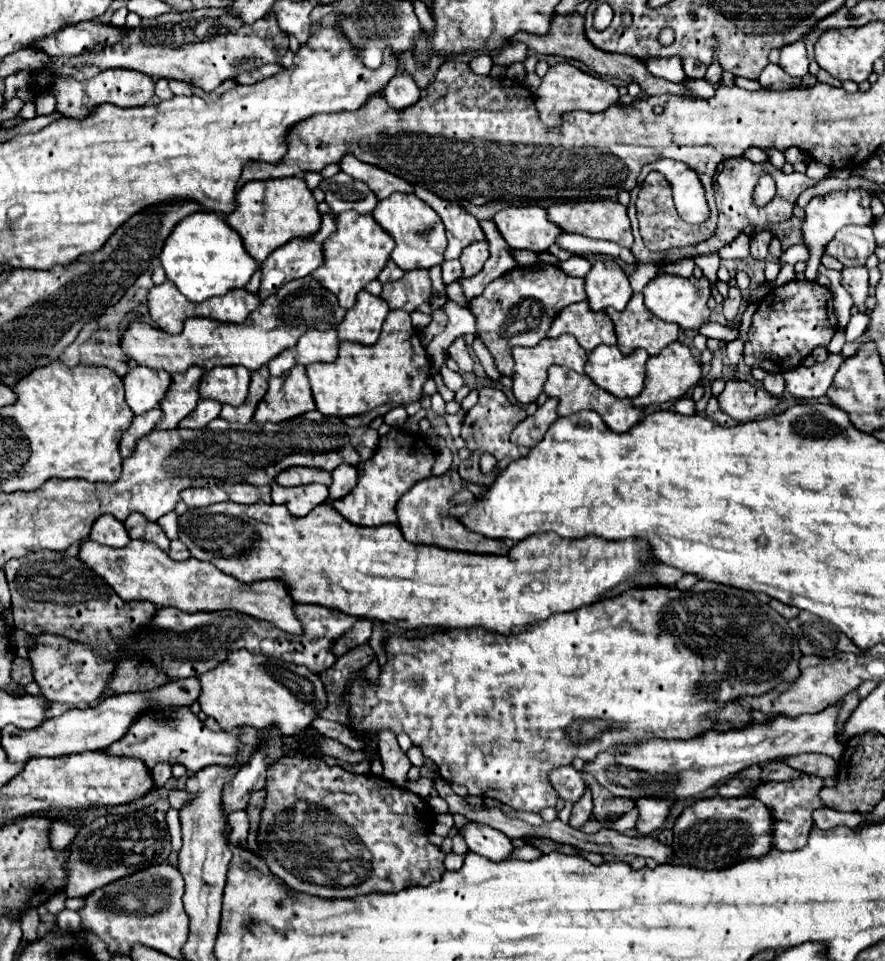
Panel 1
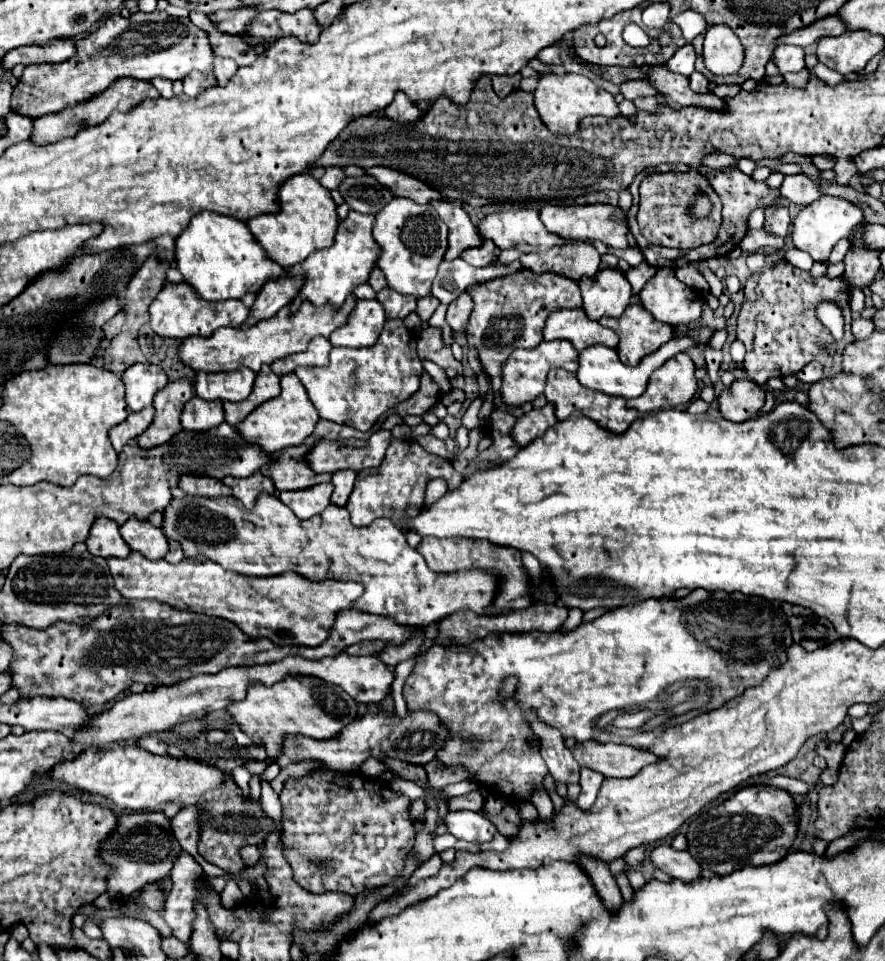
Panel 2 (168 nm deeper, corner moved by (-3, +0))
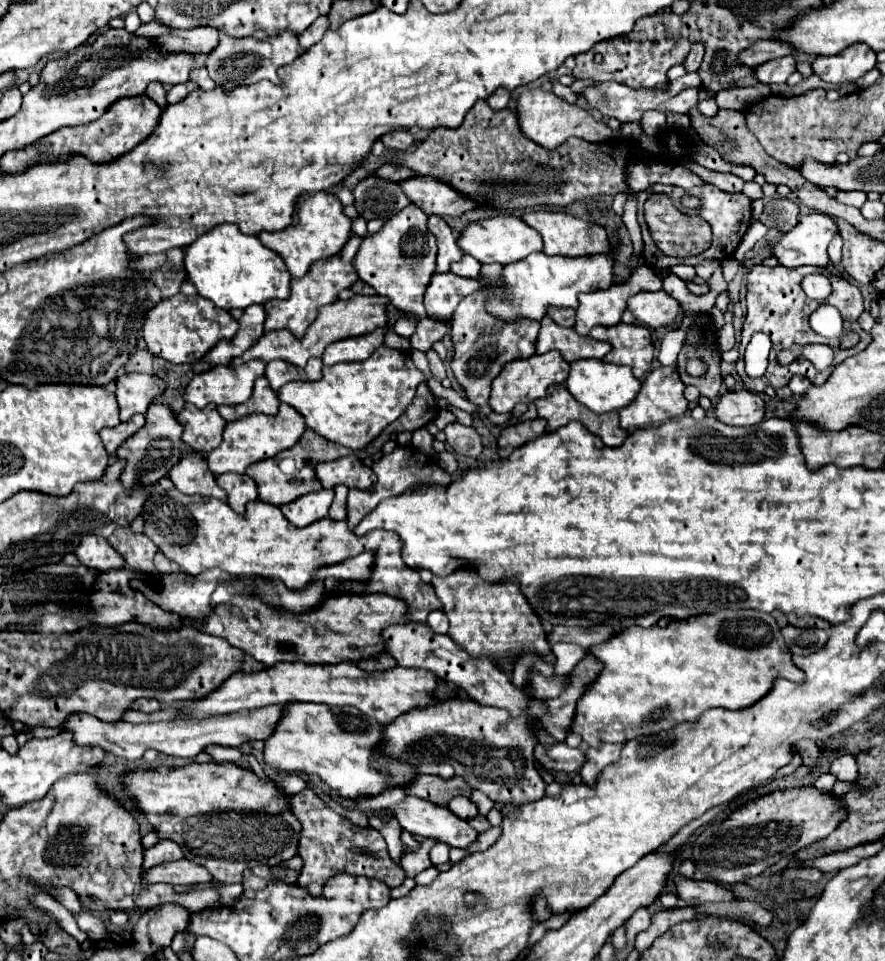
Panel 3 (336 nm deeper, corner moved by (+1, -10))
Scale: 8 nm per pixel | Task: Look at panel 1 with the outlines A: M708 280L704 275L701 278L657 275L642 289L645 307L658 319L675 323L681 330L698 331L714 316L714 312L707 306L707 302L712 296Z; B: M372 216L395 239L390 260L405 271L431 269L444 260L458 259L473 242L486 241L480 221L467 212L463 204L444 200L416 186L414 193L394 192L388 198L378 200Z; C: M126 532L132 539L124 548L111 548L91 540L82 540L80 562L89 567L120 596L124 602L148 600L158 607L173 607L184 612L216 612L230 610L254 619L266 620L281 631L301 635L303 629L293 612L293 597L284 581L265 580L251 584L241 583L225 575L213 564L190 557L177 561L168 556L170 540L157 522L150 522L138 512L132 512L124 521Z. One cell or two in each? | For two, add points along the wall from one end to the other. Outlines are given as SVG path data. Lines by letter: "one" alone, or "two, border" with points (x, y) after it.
A: one
B: two, border (414, 192), (441, 220), (447, 238), (447, 244), (443, 253), (444, 259)
C: two, border (132, 539), (147, 539), (167, 553)

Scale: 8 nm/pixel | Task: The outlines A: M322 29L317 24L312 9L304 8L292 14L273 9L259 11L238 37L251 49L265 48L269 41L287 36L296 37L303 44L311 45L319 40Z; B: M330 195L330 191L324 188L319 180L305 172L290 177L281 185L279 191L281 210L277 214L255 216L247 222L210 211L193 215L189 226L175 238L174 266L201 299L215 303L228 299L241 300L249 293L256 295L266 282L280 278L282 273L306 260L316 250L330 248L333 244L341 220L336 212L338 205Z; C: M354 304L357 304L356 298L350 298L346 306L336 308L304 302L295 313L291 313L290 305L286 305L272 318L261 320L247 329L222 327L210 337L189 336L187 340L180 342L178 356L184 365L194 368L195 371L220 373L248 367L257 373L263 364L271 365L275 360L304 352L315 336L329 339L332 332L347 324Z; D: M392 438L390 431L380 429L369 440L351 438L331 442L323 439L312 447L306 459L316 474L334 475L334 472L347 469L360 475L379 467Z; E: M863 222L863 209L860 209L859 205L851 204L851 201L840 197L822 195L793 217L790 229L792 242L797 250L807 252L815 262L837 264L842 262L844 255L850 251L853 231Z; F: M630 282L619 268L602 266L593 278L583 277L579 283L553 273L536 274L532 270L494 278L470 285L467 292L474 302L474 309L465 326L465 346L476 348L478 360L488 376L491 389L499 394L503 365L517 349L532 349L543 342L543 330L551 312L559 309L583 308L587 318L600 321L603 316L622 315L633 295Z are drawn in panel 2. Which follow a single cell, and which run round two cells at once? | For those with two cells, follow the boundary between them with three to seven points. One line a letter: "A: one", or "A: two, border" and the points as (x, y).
A: one
B: two, border (247, 222), (246, 226), (249, 231), (267, 254), (286, 269)
C: one
D: one
E: two, border (850, 239), (841, 238), (831, 249), (827, 261)
F: two, border (578, 283), (580, 295), (582, 306)

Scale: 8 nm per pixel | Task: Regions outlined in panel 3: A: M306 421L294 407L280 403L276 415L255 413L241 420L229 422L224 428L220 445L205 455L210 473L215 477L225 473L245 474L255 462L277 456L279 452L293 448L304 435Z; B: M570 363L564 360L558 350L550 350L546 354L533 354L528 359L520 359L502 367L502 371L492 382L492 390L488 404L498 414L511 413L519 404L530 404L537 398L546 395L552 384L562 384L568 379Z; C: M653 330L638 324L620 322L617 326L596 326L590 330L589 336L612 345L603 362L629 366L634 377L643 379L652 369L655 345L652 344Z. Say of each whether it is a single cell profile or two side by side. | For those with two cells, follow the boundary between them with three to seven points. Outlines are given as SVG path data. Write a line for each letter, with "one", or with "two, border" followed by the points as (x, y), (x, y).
A: one
B: one
C: one

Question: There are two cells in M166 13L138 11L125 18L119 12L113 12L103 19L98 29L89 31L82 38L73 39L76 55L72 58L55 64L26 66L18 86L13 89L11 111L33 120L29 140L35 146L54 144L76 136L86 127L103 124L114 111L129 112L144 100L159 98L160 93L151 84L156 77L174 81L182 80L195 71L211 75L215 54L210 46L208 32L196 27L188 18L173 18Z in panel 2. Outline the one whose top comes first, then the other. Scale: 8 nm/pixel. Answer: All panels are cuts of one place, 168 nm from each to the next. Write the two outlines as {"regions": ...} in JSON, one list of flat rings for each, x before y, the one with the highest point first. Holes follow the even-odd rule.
{"regions":[[[138,11,125,18,119,12,113,12,103,19,98,29,89,31,86,36,81,36,82,38,73,39,76,55,72,58,55,64,26,66,19,78,18,86,13,89,11,111,34,121,42,116,56,114,66,108,92,100,92,97,107,90,110,84,119,78,151,81,156,77,163,77,174,81,182,80,187,74,195,71,203,75,211,75,215,54,210,46,208,32,196,27,188,18,173,18,166,13,165,11,149,13]],[[119,78,119,80,112,82,107,90,104,90,104,92,101,92,96,97,92,97,92,100,85,101,84,104,69,107,62,112,49,116,42,116,34,120,32,123,32,135,30,135,29,140,33,142,35,146,54,144,59,142,59,140,76,136,77,132,84,131,86,127,103,124,114,111,120,113,129,112,138,104,143,103,144,100,159,97,160,93,158,93,156,87,151,84,151,81]]]}

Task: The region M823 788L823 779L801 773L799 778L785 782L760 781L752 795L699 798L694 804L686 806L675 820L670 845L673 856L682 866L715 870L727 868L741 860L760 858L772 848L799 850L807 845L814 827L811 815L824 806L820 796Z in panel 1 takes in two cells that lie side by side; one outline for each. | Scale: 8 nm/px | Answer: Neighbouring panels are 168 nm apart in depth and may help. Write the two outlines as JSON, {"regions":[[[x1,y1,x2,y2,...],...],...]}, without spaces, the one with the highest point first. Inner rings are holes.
{"regions":[[[801,773,799,778,785,780,785,782,760,781,760,784,752,792,752,796,769,809,772,819,772,848,780,851,792,851,799,850,807,845,814,827,811,815,815,810,822,809,824,806,820,796,823,788,823,779,804,773]],[[752,795,738,798,697,799,675,820,670,848,682,866,703,870,727,868,741,860,757,859,772,850,772,819,769,809]]]}

